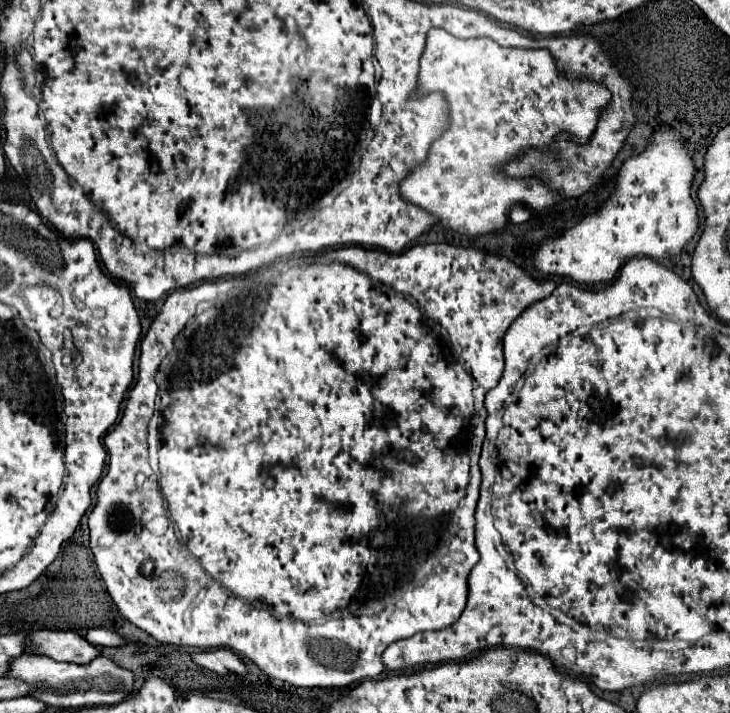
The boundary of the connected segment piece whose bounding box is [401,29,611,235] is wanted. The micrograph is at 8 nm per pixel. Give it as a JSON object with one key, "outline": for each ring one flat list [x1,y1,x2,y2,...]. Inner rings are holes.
{"outline":[[431,29,427,35,427,47,421,55,419,71,419,91,443,91,451,105,451,125,449,129,431,145,425,163,417,165,413,175,409,173,401,181,401,195,427,209,439,221,463,235,483,235,499,229,507,223,509,211,515,205,545,209,561,199,559,193,545,187,539,179,511,179,501,173,503,163,513,155,521,155,527,149,541,149,551,143,553,135,567,131,577,143,585,143,595,127,597,115,609,103,611,93,593,81,571,82,561,76,556,62,551,57,533,57,533,49,505,49,493,39,485,37,453,37,443,29]]}

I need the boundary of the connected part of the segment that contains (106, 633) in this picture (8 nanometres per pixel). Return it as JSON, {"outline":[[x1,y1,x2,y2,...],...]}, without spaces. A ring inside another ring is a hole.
{"outline":[[103,627,89,629,87,641,89,641,91,645,101,645,101,647,119,647,119,645,127,643,121,635,117,635,117,633,111,631,111,629,103,629]]}

